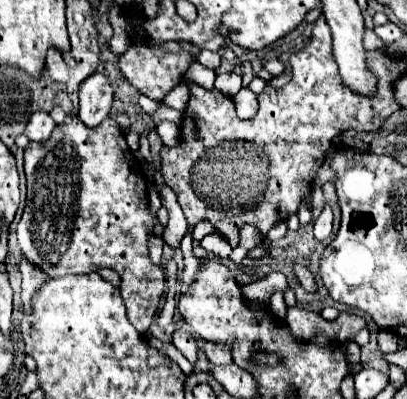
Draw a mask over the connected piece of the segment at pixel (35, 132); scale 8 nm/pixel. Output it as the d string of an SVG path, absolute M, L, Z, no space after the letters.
M37 111L31 115L29 125L25 129L25 135L29 141L47 141L55 129L55 121L45 111Z

